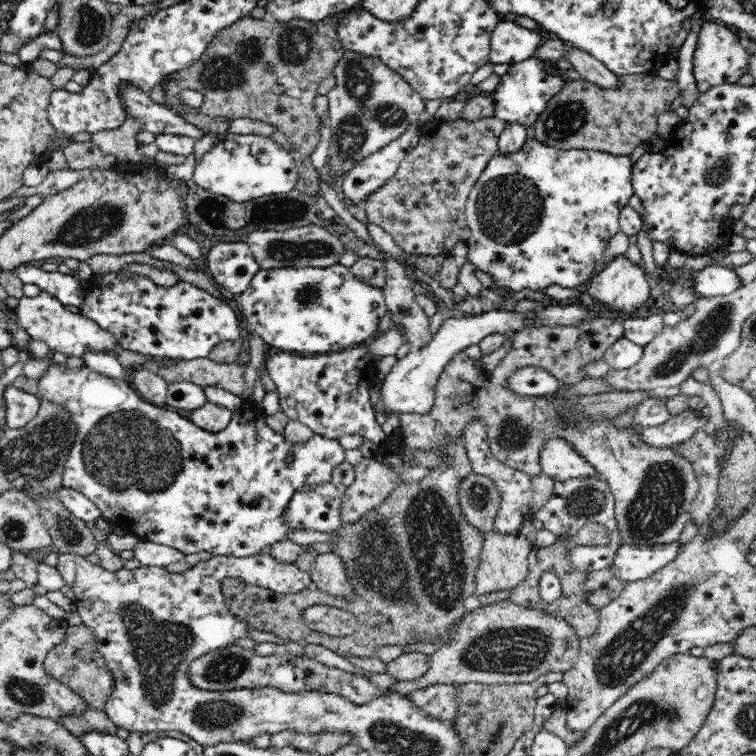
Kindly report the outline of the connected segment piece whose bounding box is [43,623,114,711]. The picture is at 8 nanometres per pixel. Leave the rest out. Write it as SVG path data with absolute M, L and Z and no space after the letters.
M83 623L76 626L67 625L65 629L64 642L48 652L43 661L44 668L52 678L68 685L76 694L79 694L88 707L104 711L104 704L114 688L114 679L106 664L101 661L94 631Z

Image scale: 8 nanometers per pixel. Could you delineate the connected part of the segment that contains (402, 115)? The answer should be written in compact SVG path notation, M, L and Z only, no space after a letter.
M345 50L342 59L333 72L336 86L328 92L328 120L330 120L331 138L328 152L328 163L324 168L325 178L348 176L354 166L358 166L366 156L380 150L408 128L420 124L426 115L425 101L417 94L400 74L393 72L384 62L372 56L361 56L358 52Z

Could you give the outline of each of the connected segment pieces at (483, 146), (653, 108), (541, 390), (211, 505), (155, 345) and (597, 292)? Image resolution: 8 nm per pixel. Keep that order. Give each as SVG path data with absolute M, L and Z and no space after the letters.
M488 117L480 120L456 120L444 122L437 128L422 133L418 144L400 162L394 176L371 192L365 200L363 207L369 222L383 228L395 243L410 255L425 255L443 257L460 240L459 234L462 228L467 226L465 206L474 186L474 183L486 168L488 162L498 153L499 134L504 130L505 123L496 117Z
M657 74L620 75L620 88L601 88L586 79L566 80L564 88L548 100L548 106L533 124L535 139L542 144L560 150L582 149L608 152L614 156L629 157L632 150L642 143L647 143L652 135L657 134L657 120L664 112L670 111L673 101L681 89L677 81L663 80Z
M527 365L516 370L508 378L506 385L516 393L532 395L533 397L552 395L562 388L561 382L543 368L536 369L534 366Z
M50 359L48 365L50 366L47 367L45 375L36 380L38 395L52 401L52 403L64 405L66 410L72 413L72 421L78 425L76 442L70 449L70 454L66 459L63 470L63 486L87 496L101 510L102 517L109 522L111 527L118 527L125 534L135 535L140 541L164 544L180 551L185 556L204 551L211 553L213 556L245 558L259 554L266 546L287 540L288 533L293 532L293 528L285 524L283 517L285 516L285 510L290 503L292 494L298 492L298 490L302 490L302 488L310 488L310 486L316 486L316 484L330 482L332 472L346 458L344 455L346 449L340 445L338 439L332 440L320 435L314 435L308 442L291 444L291 442L285 439L283 432L276 432L266 424L267 415L262 411L262 407L260 405L252 405L248 399L242 402L240 408L232 411L232 420L224 430L210 432L196 426L196 424L183 415L170 411L170 408L144 401L131 385L124 380L116 380L115 378L104 376L99 372L90 370L86 366L84 368L67 368L65 364L56 365L53 359Z
M119 272L93 274L86 282L88 286L84 287L85 304L79 314L97 322L100 327L108 329L123 349L145 355L179 358L187 361L208 357L217 344L226 340L241 341L240 321L234 310L222 299L214 297L208 291L192 283L182 281L180 284L164 287L156 285L150 277L129 276L123 272L122 274Z
M619 254L595 274L587 292L608 310L630 316L646 304L650 285L643 267Z

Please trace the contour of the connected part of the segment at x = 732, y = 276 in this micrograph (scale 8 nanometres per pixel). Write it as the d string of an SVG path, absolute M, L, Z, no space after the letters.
M710 265L698 272L693 272L691 278L692 290L697 298L724 296L741 286L741 280L737 277L735 269L728 266Z

